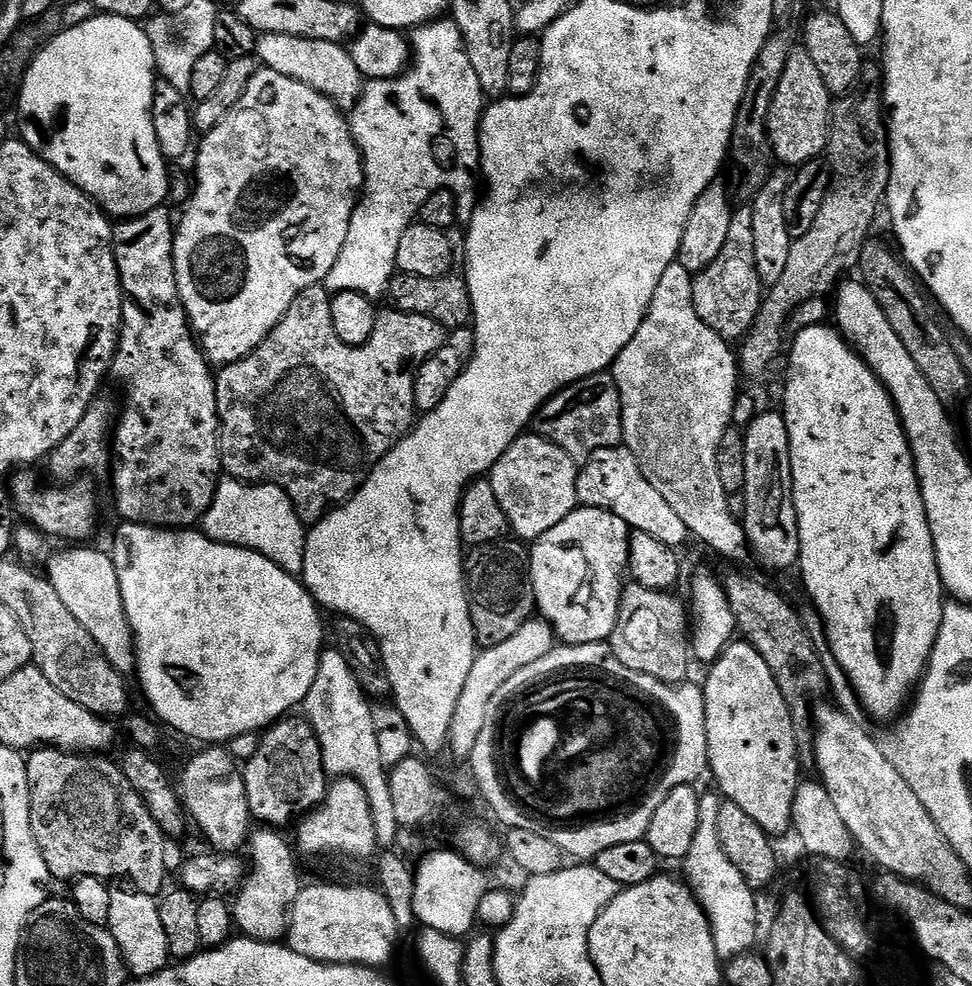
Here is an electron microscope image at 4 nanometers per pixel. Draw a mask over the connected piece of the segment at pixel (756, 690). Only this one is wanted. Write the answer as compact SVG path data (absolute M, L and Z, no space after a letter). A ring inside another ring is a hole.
M733 642L725 648L720 659L707 669L708 681L703 681L704 705L706 706L706 746L710 776L716 779L725 801L742 806L758 826L773 838L789 831L792 823L792 807L795 790L802 781L800 764L796 761L798 734L792 725L788 703L766 666L766 658L747 642Z

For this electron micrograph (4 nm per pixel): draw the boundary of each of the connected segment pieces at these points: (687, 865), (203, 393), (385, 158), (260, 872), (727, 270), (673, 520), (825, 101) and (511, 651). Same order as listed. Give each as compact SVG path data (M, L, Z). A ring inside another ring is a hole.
M701 795L694 843L690 845L690 854L686 854L682 868L683 879L692 889L692 895L696 897L706 914L708 925L712 927L717 954L731 962L755 949L752 947L756 944L757 893L746 882L746 878L738 874L738 866L726 858L726 850L722 850L722 842L718 842L718 810L722 800L719 795L716 796Z
M161 206L141 216L121 219L112 229L112 254L120 275L124 305L110 376L124 387L124 404L122 400L114 424L110 473L121 521L188 530L203 521L222 476L220 419L216 413L216 376L211 372L210 361L193 333L178 294L172 261L176 241L174 216L172 220L166 209Z
M439 18L431 23L426 23L420 27L411 29L410 32L410 64L411 66L404 69L400 75L395 76L393 80L369 80L363 85L360 93L360 99L356 101L355 108L350 112L350 127L352 129L352 137L356 139L357 146L360 147L360 154L364 158L364 186L359 193L356 208L352 212L350 218L350 230L346 234L346 244L342 246L342 250L338 254L338 262L334 262L334 270L330 270L330 274L324 279L323 285L329 293L338 292L357 292L369 298L383 297L389 284L392 283L396 267L396 251L398 250L398 242L402 238L402 234L417 219L420 211L420 204L431 192L450 192L459 215L464 218L471 217L473 208L478 203L478 188L476 192L476 176L478 169L481 167L480 159L480 118L484 115L486 107L486 97L482 86L478 86L478 74L474 74L474 70L470 66L470 54L466 54L464 43L462 42L462 34L458 30L456 23L450 18ZM448 168L460 168L460 172L464 177L461 178L460 184L464 187L464 192L460 189L460 184L456 180L447 180Z
M267 826L259 829L261 832L253 831L246 845L246 852L252 855L252 864L250 860L250 879L244 887L234 896L234 924L237 929L240 928L245 937L250 940L262 940L265 942L280 942L287 937L288 921L292 910L292 904L298 898L302 887L300 881L300 872L296 869L296 856L293 845L283 840L279 831L273 830Z
M733 211L730 222L730 235L726 238L726 246L722 246L722 254L706 266L706 270L695 273L692 282L694 310L714 334L718 334L729 342L743 341L752 323L760 313L762 285L754 266L754 226L751 211Z
M626 447L598 450L586 457L580 468L576 498L583 507L612 512L622 518L622 522L626 522L629 529L651 534L652 537L658 538L658 542L666 542L666 546L671 548L679 549L680 544L690 540L686 522L682 522L682 518L678 518L678 514L670 510L666 498L662 498L662 494L658 494L658 490L654 490L654 486L646 482L636 459Z
M793 50L786 62L786 70L782 70L782 82L778 82L778 90L774 94L774 102L770 102L768 115L768 137L772 143L772 154L777 161L791 166L813 163L825 155L832 123L834 97L826 90L826 82L822 82L822 74L818 74L818 66L814 66L810 54L803 50Z
M529 618L518 630L518 634L510 634L506 642L498 642L498 646L477 651L474 666L470 666L470 675L466 677L466 686L462 686L462 695L454 706L454 718L450 718L447 751L452 751L460 762L467 761L478 741L478 734L485 725L486 709L498 688L509 681L518 670L521 670L522 666L527 666L530 662L535 662L538 658L550 654L553 647L552 627L539 618Z

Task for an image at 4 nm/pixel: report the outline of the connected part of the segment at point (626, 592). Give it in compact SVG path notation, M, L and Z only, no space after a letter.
M635 582L621 591L620 609L610 637L612 653L630 670L650 674L664 684L682 684L689 679L690 612L671 591L659 592Z

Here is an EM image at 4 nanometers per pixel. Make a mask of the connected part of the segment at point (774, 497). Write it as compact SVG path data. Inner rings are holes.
M761 411L744 432L746 446L746 482L743 496L745 512L742 515L744 539L747 547L768 568L797 567L800 559L800 539L798 538L798 518L792 505L792 467L790 466L790 438L788 427L779 411Z

